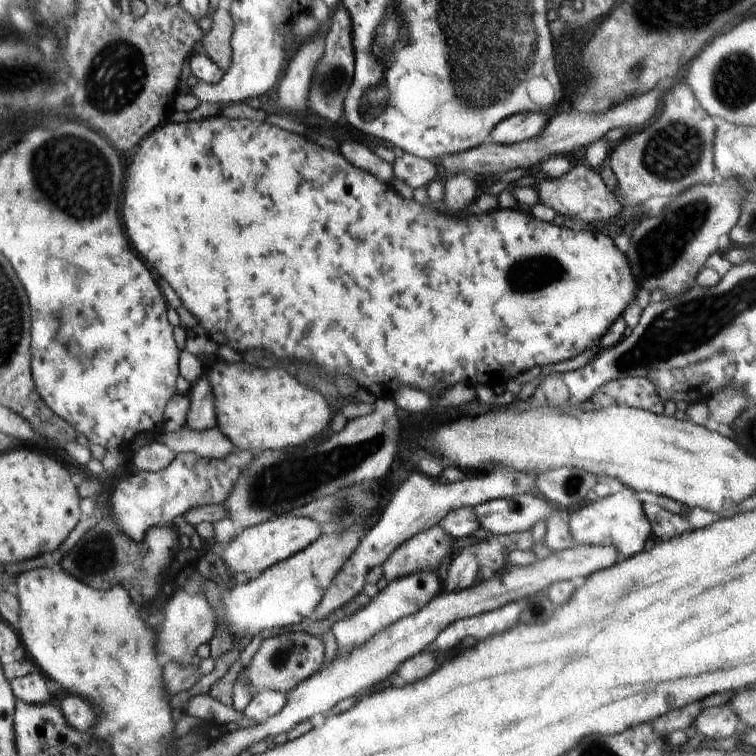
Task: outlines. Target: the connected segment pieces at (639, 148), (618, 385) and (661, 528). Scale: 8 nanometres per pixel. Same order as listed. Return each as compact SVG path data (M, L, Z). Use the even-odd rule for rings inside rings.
M687 84L674 86L663 97L660 116L652 124L648 124L644 130L621 139L610 152L609 162L614 165L613 172L617 176L618 190L621 194L620 197L615 194L614 196L623 208L626 208L626 211L628 211L628 206L634 206L638 202L645 204L650 197L669 196L672 198L693 186L713 182L712 178L716 172L713 163L713 144L717 120L700 106Z
M628 377L610 381L600 387L590 400L596 410L612 405L624 405L657 415L663 414L665 403L658 397L653 382L646 377Z
M647 502L642 504L644 516L648 519L652 535L656 540L658 538L660 540L670 540L670 538L682 534L684 530L688 530L686 520L682 516L669 513L656 503Z

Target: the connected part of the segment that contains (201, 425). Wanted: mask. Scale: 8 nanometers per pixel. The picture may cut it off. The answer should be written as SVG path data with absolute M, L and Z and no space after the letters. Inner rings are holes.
M204 377L198 378L187 393L190 406L184 426L196 432L217 426L212 387L208 382Z

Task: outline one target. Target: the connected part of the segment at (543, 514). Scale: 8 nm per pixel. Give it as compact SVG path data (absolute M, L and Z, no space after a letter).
M524 493L476 505L481 527L494 535L530 533L538 522L547 520L552 508L546 500Z

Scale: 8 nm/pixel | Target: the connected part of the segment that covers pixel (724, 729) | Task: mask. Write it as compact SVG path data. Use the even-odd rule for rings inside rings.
M729 702L706 708L694 719L698 734L711 739L725 739L736 732L739 716L729 707Z

